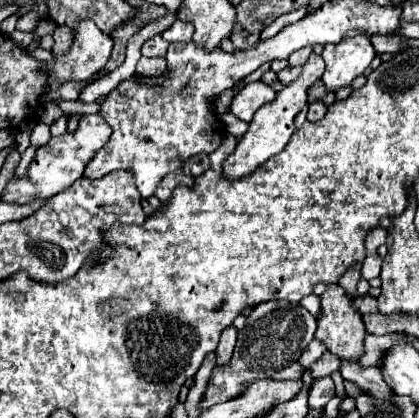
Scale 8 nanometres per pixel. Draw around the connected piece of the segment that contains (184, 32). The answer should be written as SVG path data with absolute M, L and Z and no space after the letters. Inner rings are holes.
M176 20L168 30L164 30L164 40L168 42L190 42L194 34L194 26L186 24L182 20Z

